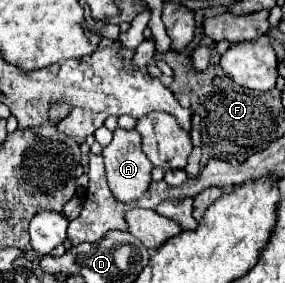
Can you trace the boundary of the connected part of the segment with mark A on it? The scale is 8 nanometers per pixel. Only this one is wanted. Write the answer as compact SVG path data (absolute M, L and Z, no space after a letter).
M117 128L113 132L113 142L107 148L103 148L103 160L109 188L115 194L115 198L119 198L119 202L133 202L135 198L141 198L147 192L147 186L151 184L153 164L141 150L141 136L137 130Z

